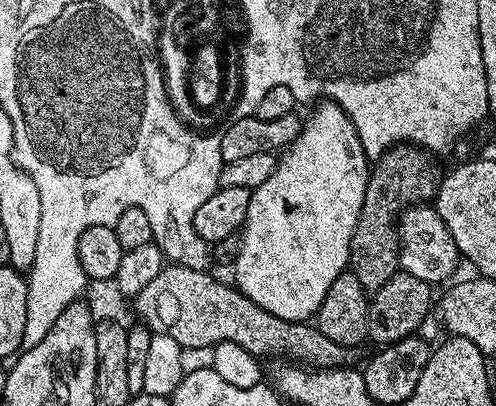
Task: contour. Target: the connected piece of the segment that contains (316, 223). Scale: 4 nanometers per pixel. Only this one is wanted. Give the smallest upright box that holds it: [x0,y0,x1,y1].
[231,100,371,322]

